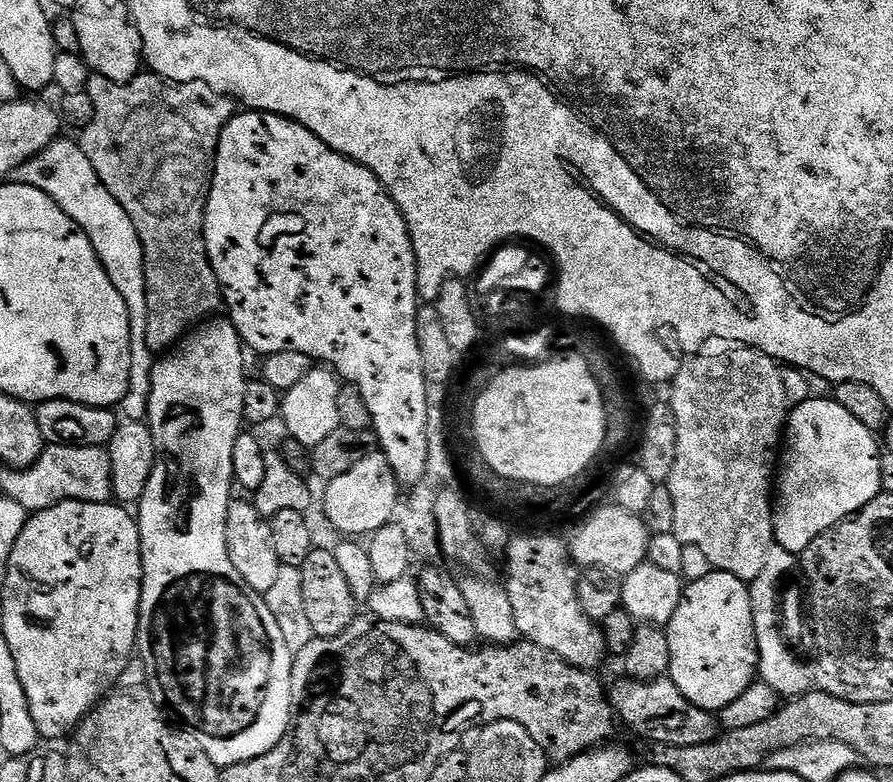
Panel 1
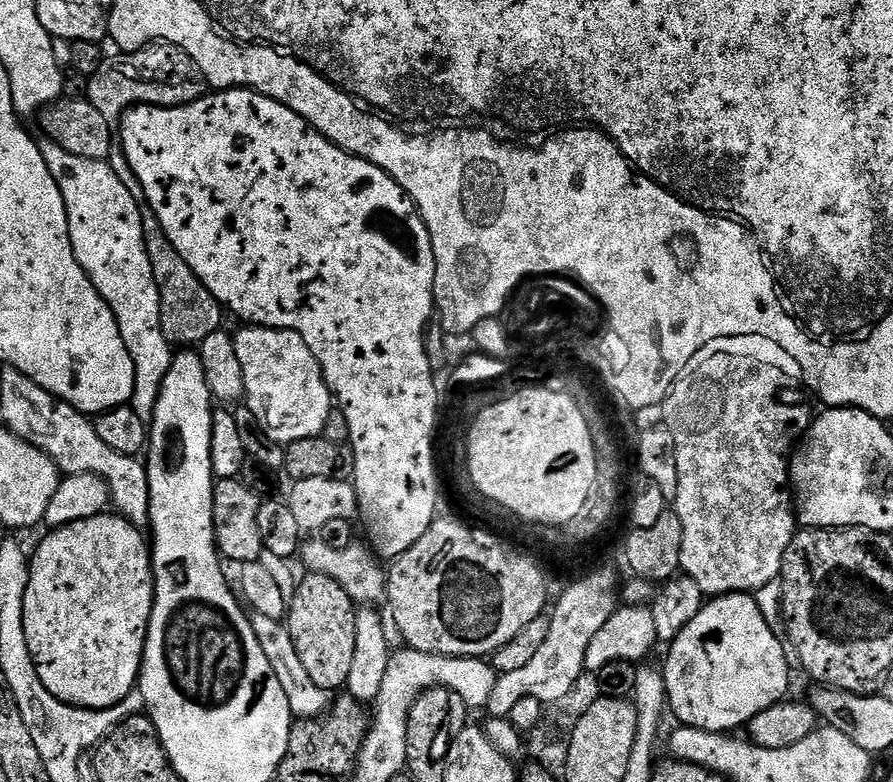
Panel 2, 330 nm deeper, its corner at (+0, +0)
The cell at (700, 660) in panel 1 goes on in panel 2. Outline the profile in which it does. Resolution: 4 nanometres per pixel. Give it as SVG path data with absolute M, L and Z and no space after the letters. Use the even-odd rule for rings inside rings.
M729 592L726 596L712 598L705 603L702 610L698 610L698 618L694 618L694 622L690 622L690 626L686 626L686 630L682 630L682 634L678 634L678 638L673 640L667 649L668 661L662 664L664 673L664 681L666 682L666 694L668 695L668 703L670 712L677 716L679 723L686 728L707 728L709 730L736 730L732 728L743 729L747 721L754 718L754 714L758 714L762 710L766 710L770 704L779 704L785 699L784 692L784 648L786 652L786 644L783 639L776 640L776 636L772 632L768 632L769 617L760 614L760 604L747 592Z

